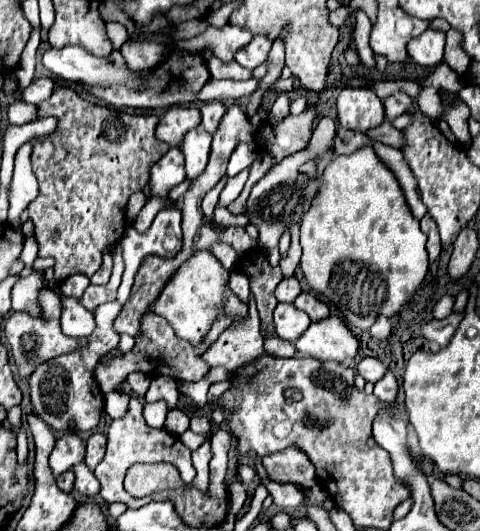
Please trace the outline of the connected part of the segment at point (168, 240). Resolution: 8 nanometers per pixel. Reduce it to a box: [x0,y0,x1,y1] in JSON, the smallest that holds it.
[116,205,182,305]

